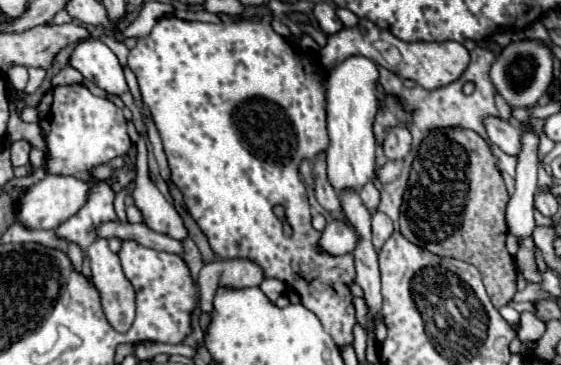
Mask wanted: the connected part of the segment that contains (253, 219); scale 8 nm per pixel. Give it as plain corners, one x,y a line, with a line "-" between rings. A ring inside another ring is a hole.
162,17
156,27
152,29
152,33
144,39
138,39
136,47
130,51
128,55
128,67
134,71
144,103
148,105
154,123
160,131
162,143
164,143
164,153
168,157
168,165
172,171
172,181
174,185
180,189
180,193
184,195
184,203
190,211
190,215
194,217
194,221
200,225
200,229
204,231
204,235
210,241
212,251
220,257
220,259
252,259
252,263
256,263
262,271
266,279
280,279
282,283
286,283
288,287
292,287
298,295
304,307
308,307
324,325
324,329
332,335
334,343
344,349
348,345
354,343
354,325
356,325
356,311
354,311
354,295
350,291
350,285
356,279
356,269
354,269
354,257
352,255
320,255
320,251
316,251
316,239
320,239
320,231
316,231
312,227
312,215
310,215
310,203
306,197
306,187
300,181
300,177
296,175
298,165
302,159
312,160
316,153
326,151
328,147
328,135
326,135
326,109
324,109
324,69
322,65
318,65
318,55
314,53
314,59
304,53
298,51
296,47
292,47
286,39
282,39
272,27
270,27
270,19
264,19
260,23
250,23
250,21
222,21
218,25
214,23
200,23
200,21
182,21
182,19
166,19
-
280,203
286,207
286,219
292,227
292,237
286,239
284,237
284,227
282,223
276,219
276,215
272,213
272,207

